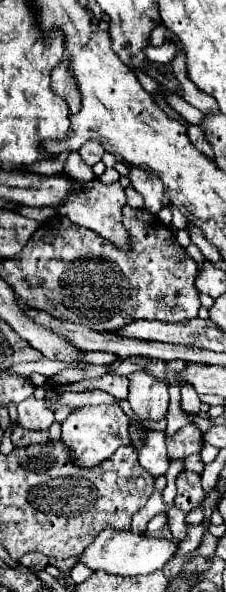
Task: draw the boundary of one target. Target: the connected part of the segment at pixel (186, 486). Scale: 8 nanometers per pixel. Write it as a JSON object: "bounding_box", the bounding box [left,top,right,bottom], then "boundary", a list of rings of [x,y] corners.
{"bounding_box":[175,471,205,511],"boundary":[[[181,471],[177,475],[177,497],[175,497],[175,507],[183,511],[191,511],[203,501],[205,493],[201,489],[201,477],[195,471]]]}

